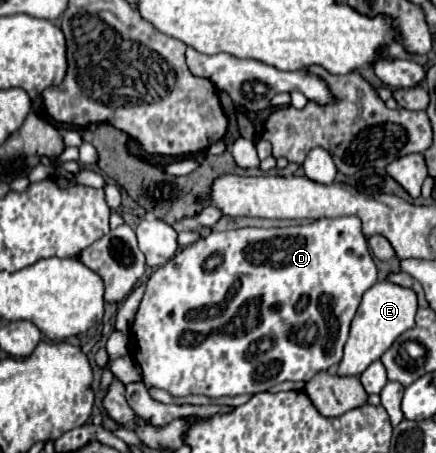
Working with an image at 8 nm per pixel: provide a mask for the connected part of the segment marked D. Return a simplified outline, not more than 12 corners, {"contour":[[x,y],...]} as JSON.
{"contour":[[356,216],[212,232],[156,268],[130,354],[210,398],[342,360]]}

